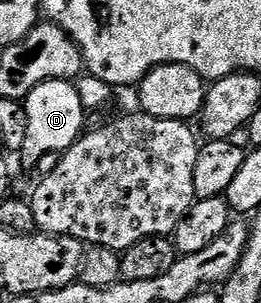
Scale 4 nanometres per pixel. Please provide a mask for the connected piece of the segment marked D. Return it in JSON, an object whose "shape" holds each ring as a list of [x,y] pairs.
{"shape":[[[45,81],[40,83],[25,99],[26,105],[26,134],[22,137],[22,157],[30,164],[30,167],[37,166],[40,159],[49,153],[61,154],[71,149],[78,142],[84,130],[87,128],[87,109],[81,105],[80,95],[74,81]]]}

